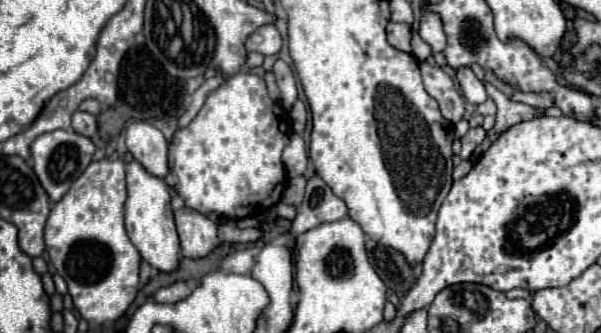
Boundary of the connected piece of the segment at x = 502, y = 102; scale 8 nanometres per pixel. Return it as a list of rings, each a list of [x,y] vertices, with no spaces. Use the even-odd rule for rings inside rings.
[[[472,64],[471,69],[475,75],[483,81],[485,87],[487,87],[487,95],[495,101],[497,105],[497,123],[495,127],[487,133],[485,141],[473,151],[473,157],[477,159],[503,131],[507,131],[511,125],[519,123],[519,121],[525,121],[525,119],[533,119],[537,115],[553,115],[553,117],[561,117],[563,111],[559,107],[553,107],[553,109],[547,109],[547,111],[539,111],[539,109],[533,109],[529,105],[523,105],[523,103],[515,103],[511,101],[507,95],[503,95],[499,89],[495,89],[491,83],[488,83],[484,78],[484,70],[478,64]]]

